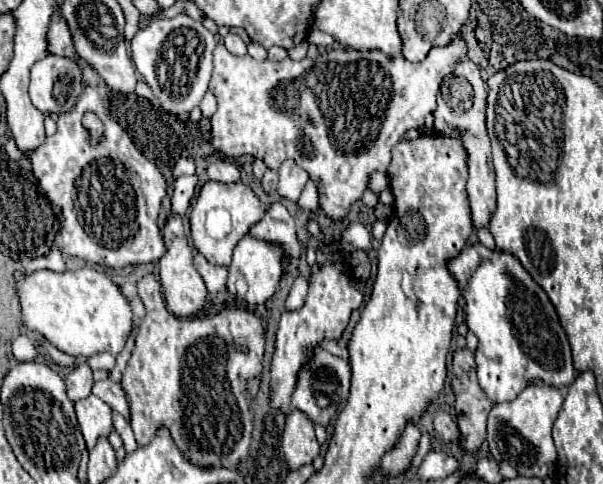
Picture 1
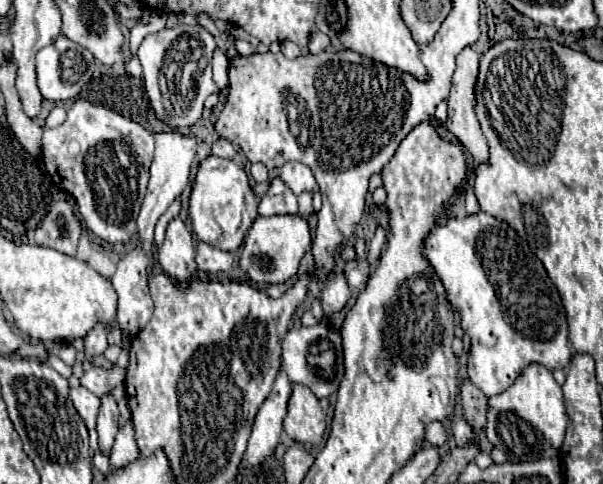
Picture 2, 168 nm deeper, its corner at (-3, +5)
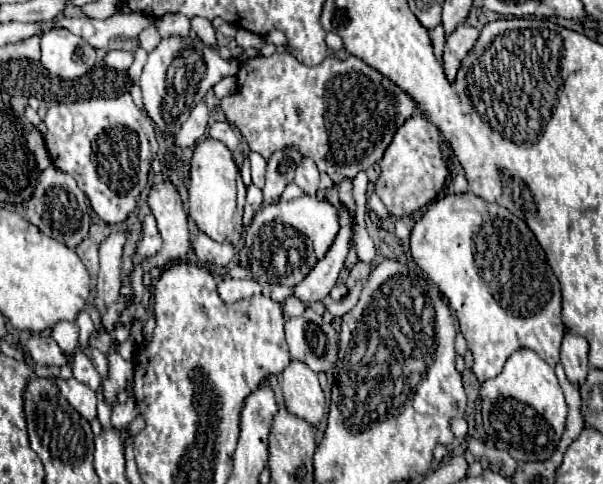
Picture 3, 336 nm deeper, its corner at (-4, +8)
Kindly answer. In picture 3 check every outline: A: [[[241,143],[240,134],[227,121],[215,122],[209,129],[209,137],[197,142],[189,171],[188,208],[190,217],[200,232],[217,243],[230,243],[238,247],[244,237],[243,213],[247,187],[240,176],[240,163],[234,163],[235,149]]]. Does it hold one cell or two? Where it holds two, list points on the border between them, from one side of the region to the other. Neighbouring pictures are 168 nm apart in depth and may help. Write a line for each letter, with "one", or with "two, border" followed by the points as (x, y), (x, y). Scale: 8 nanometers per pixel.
A: two, border (209, 137), (220, 140), (233, 153)

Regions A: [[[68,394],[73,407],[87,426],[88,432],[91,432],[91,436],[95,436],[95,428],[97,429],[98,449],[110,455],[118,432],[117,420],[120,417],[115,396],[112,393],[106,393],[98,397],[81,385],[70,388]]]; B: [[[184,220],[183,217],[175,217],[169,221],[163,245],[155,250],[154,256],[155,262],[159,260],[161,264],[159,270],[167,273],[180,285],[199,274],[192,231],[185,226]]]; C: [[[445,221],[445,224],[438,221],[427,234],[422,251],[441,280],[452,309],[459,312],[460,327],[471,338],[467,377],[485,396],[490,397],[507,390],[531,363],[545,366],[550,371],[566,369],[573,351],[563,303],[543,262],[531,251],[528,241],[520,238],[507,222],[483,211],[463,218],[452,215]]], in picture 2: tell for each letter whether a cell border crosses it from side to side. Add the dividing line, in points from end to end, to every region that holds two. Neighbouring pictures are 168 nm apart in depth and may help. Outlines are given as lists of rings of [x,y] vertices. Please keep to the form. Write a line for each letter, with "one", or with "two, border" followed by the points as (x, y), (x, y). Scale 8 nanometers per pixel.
A: two, border (100, 397), (95, 421), (96, 427)
B: one
C: one

